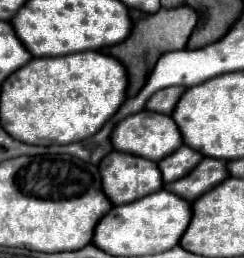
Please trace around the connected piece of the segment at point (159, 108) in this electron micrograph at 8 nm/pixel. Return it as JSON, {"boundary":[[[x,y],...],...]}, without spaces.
{"boundary":[[[172,86],[172,88],[164,88],[160,92],[156,92],[150,100],[148,100],[148,106],[146,110],[152,110],[152,112],[160,112],[160,114],[172,114],[180,96],[186,92],[184,86]]]}

